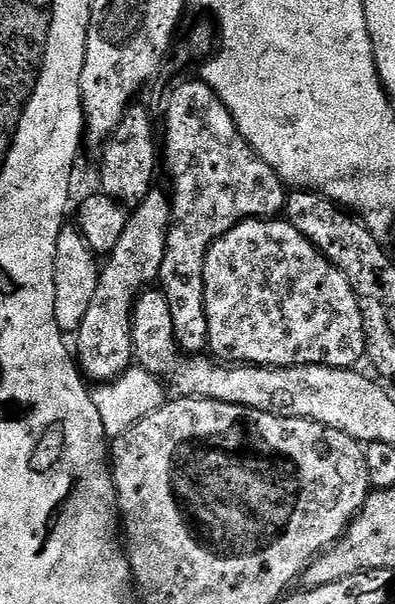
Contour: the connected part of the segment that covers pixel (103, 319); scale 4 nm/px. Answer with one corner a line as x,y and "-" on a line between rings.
159,190
149,192
141,204
135,205
133,212
136,213
125,219
118,246
114,246
107,257
108,265
100,268
90,310
86,310
86,318
74,336
74,356
81,373
89,381
115,382
133,367
132,322
136,301
145,289
157,283
164,261
168,223
172,220
169,193

